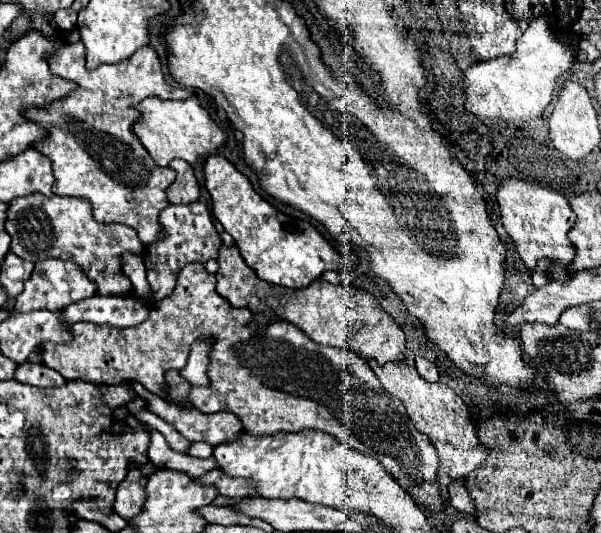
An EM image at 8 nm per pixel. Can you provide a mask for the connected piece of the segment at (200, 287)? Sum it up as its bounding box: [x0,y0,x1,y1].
[43,264,443,514]

